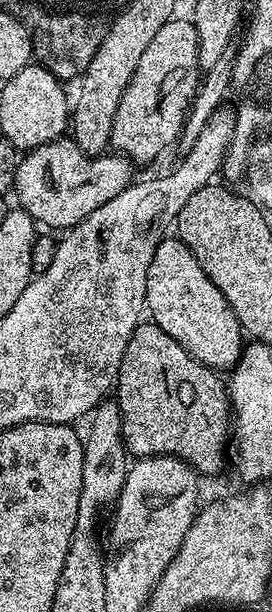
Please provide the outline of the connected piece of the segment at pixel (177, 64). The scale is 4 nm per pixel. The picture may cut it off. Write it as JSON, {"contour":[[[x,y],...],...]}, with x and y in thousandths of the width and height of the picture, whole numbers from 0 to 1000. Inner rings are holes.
{"contour":[[[695,29],[621,31],[559,60],[456,158],[426,178],[426,198],[404,225],[415,245],[489,261],[496,268],[551,266],[607,240],[640,240],[699,183],[713,157],[728,154],[735,111],[728,106],[728,62]]]}

